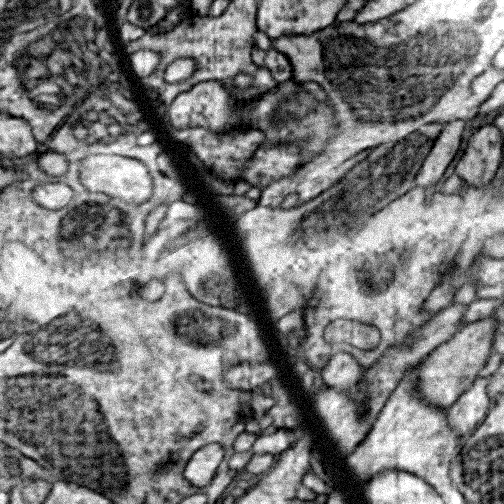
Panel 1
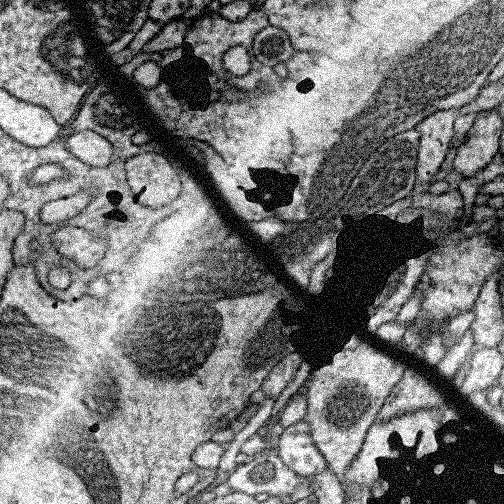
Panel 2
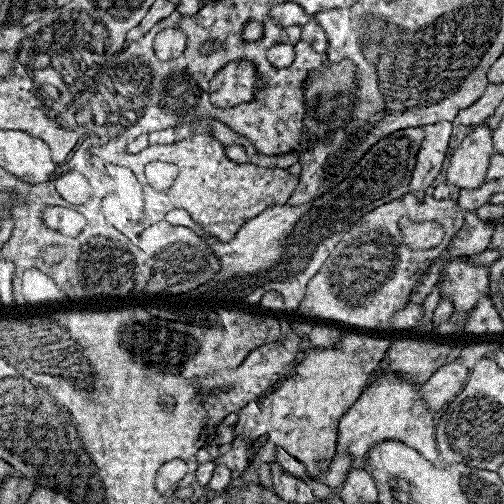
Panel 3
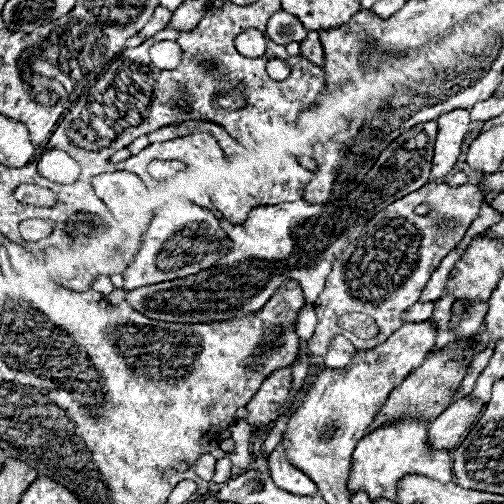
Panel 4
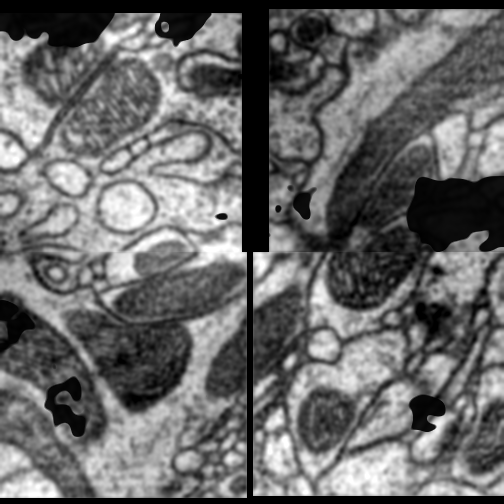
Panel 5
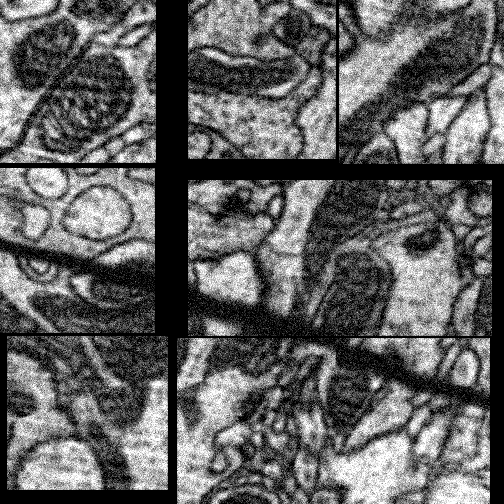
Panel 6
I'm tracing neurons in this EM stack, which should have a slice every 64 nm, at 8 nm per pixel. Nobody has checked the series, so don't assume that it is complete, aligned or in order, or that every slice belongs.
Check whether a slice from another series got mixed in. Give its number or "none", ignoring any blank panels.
none

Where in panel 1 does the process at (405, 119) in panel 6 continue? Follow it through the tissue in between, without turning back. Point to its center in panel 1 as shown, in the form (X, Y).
(446, 146)

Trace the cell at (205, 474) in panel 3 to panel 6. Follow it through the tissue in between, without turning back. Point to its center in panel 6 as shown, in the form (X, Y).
(238, 435)

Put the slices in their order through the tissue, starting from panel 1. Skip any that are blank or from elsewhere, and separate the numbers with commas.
1, 3, 4, 2, 5, 6

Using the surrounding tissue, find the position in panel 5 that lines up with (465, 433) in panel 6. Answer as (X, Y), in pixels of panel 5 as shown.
(457, 447)

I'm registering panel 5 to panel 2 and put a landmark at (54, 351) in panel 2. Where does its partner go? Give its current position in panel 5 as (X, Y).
(45, 342)

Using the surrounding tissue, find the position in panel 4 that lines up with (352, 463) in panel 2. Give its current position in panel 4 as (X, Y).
(337, 482)

